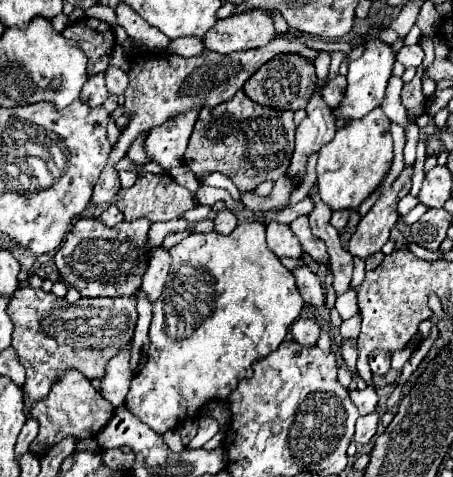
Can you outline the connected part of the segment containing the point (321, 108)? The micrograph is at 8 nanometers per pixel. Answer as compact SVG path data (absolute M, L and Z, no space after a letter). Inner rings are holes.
M314 92L312 100L308 102L306 112L308 116L296 128L296 148L292 154L292 164L288 168L288 174L294 176L298 182L306 172L308 156L320 150L324 144L328 144L328 140L332 140L332 136L336 134L336 126L334 126L336 116L328 108L328 104L324 104L318 92Z

